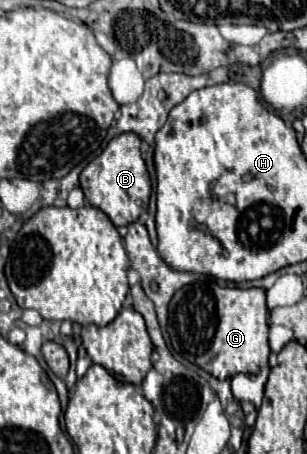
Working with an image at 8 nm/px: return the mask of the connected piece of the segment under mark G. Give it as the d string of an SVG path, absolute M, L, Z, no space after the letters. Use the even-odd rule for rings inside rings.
M215 279L191 283L175 291L169 303L169 339L173 349L189 363L199 365L217 379L237 373L259 373L269 359L267 305L261 287L221 287Z

